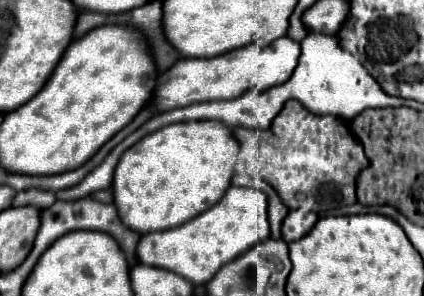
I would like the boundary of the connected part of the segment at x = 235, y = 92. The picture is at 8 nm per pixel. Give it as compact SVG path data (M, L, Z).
M283 36L265 48L251 44L251 46L231 50L231 52L215 56L215 58L183 58L173 68L169 68L167 72L163 72L157 78L151 102L155 104L155 108L159 112L165 112L165 110L189 106L195 102L237 98L249 88L267 90L277 84L283 84L283 82L287 82L287 78L291 78L299 56L301 56L299 42Z

